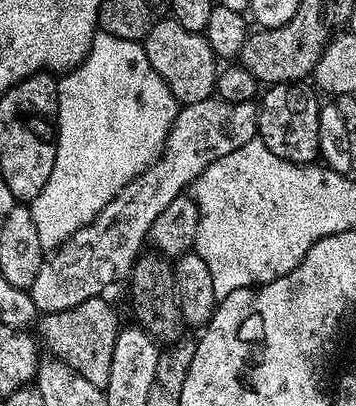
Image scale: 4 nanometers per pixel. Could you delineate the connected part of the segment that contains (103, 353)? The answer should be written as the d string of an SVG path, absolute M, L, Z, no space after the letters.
M105 296L84 299L84 303L68 307L66 311L47 313L37 322L43 343L57 360L84 375L88 383L103 387L108 383L108 371L112 371L112 347L116 347L120 328L113 307L106 300Z

